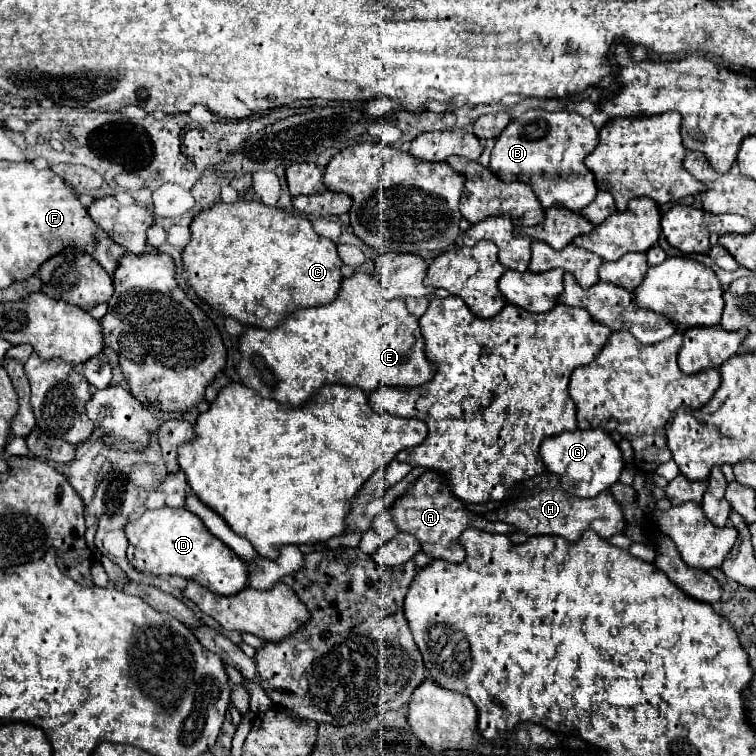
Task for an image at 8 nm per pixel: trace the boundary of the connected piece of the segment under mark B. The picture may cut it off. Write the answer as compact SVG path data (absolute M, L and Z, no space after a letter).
M529 110L515 118L497 138L491 152L491 170L503 182L531 184L543 208L567 206L569 210L583 210L597 196L597 182L585 166L587 154L599 144L599 134L593 122L575 112L543 112Z

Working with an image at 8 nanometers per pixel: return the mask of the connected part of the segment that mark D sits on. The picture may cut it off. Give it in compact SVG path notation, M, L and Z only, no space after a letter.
M165 506L159 510L145 510L139 518L125 526L125 534L129 540L127 560L139 572L153 576L181 576L205 586L219 596L235 596L247 588L247 564L219 538L215 538L187 508Z

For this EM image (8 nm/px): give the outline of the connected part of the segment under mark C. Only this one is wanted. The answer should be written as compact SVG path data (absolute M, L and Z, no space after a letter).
M239 200L235 204L217 202L205 212L199 212L191 222L191 240L183 250L183 262L189 270L189 284L211 308L235 318L245 326L255 328L275 328L285 320L287 314L309 308L323 306L337 298L341 288L341 258L337 254L337 244L315 234L311 222L303 216L293 216L275 206L265 206L263 202Z

